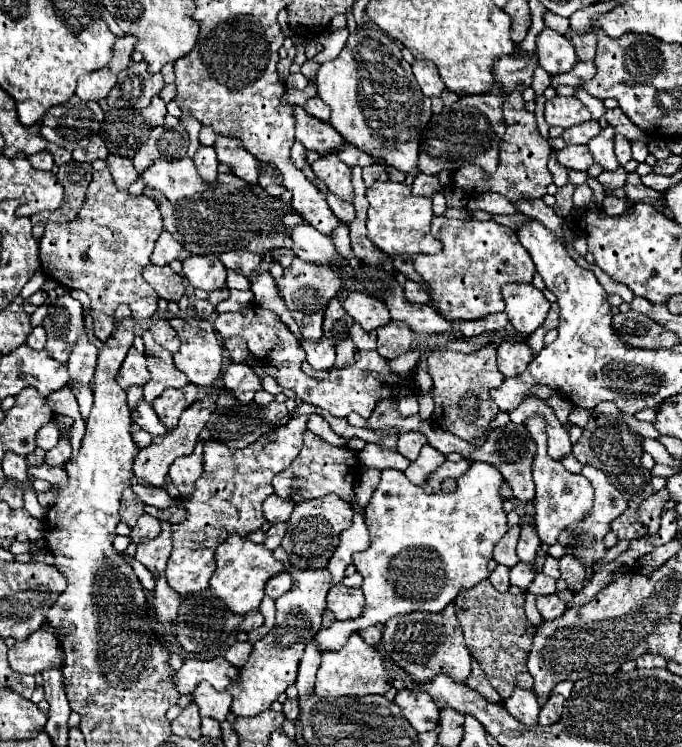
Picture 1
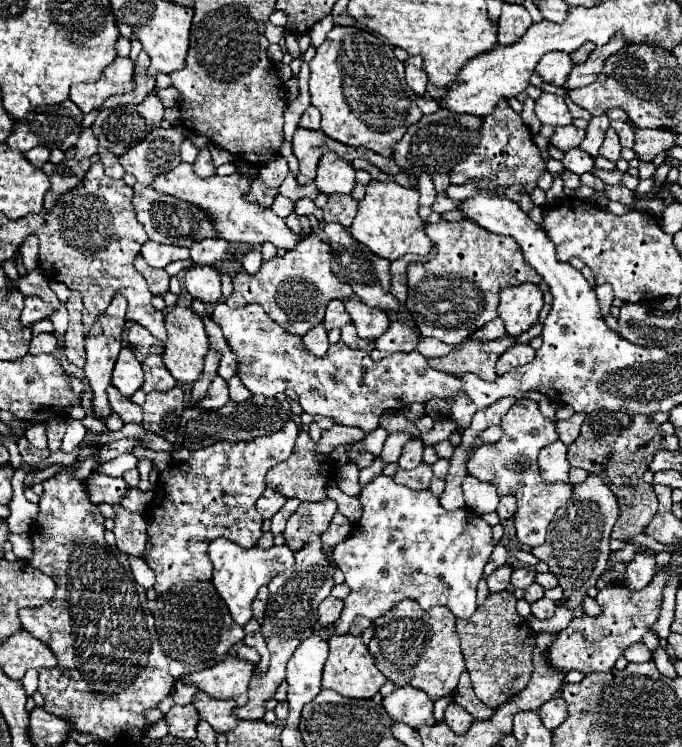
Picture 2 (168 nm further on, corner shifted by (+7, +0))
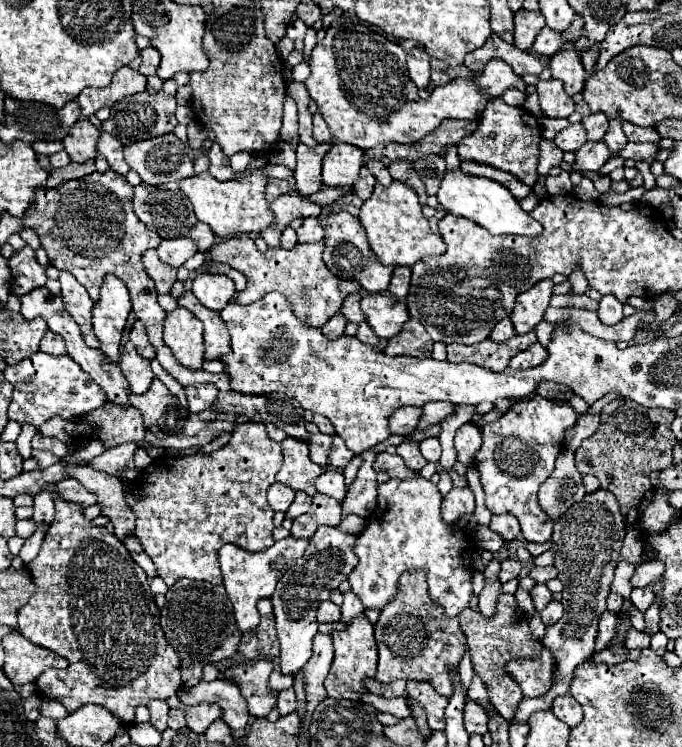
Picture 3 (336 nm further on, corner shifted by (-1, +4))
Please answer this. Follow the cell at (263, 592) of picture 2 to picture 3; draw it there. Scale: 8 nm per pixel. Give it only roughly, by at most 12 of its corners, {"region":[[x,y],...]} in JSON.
{"region":[[269,599],[259,601],[261,625],[237,651],[247,661],[275,661],[279,639]]}

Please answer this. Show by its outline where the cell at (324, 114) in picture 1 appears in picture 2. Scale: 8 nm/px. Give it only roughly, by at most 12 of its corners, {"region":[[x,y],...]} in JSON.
{"region":[[313,105],[301,115],[299,127],[319,129],[319,109]]}

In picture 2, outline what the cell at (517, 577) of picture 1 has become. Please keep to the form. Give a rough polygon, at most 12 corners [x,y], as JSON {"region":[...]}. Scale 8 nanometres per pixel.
{"region":[[515,567],[511,583],[525,589],[535,581],[533,567]]}

